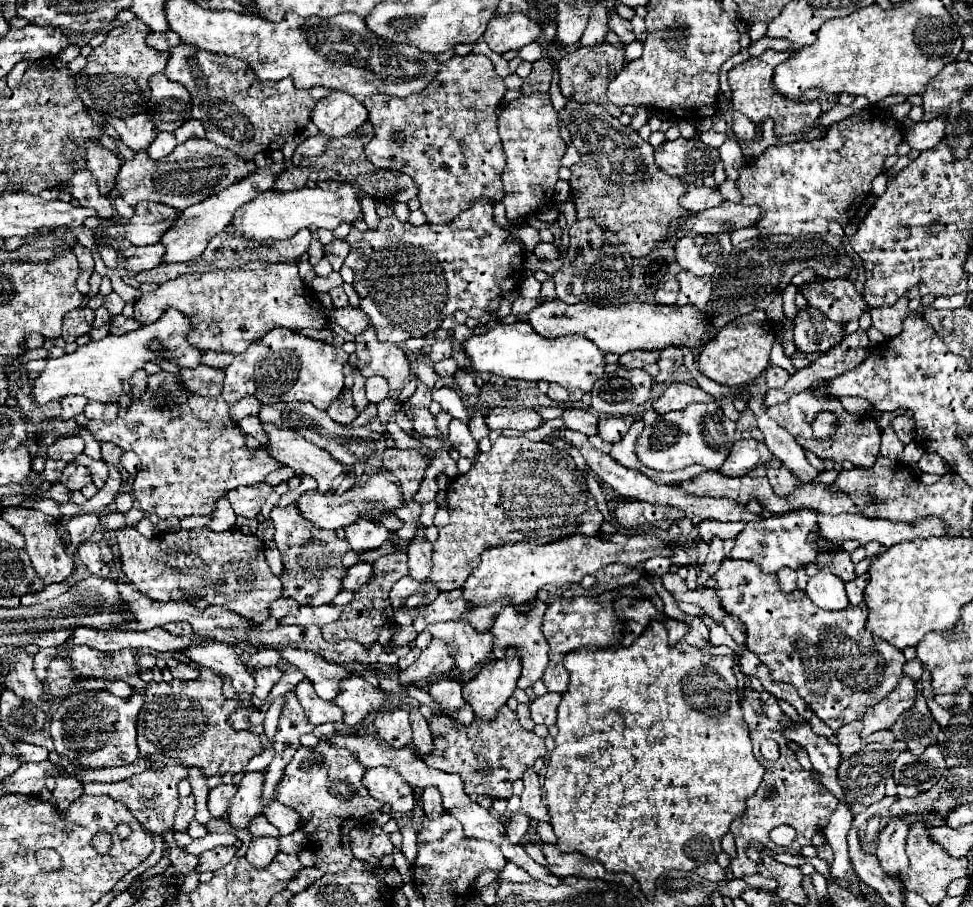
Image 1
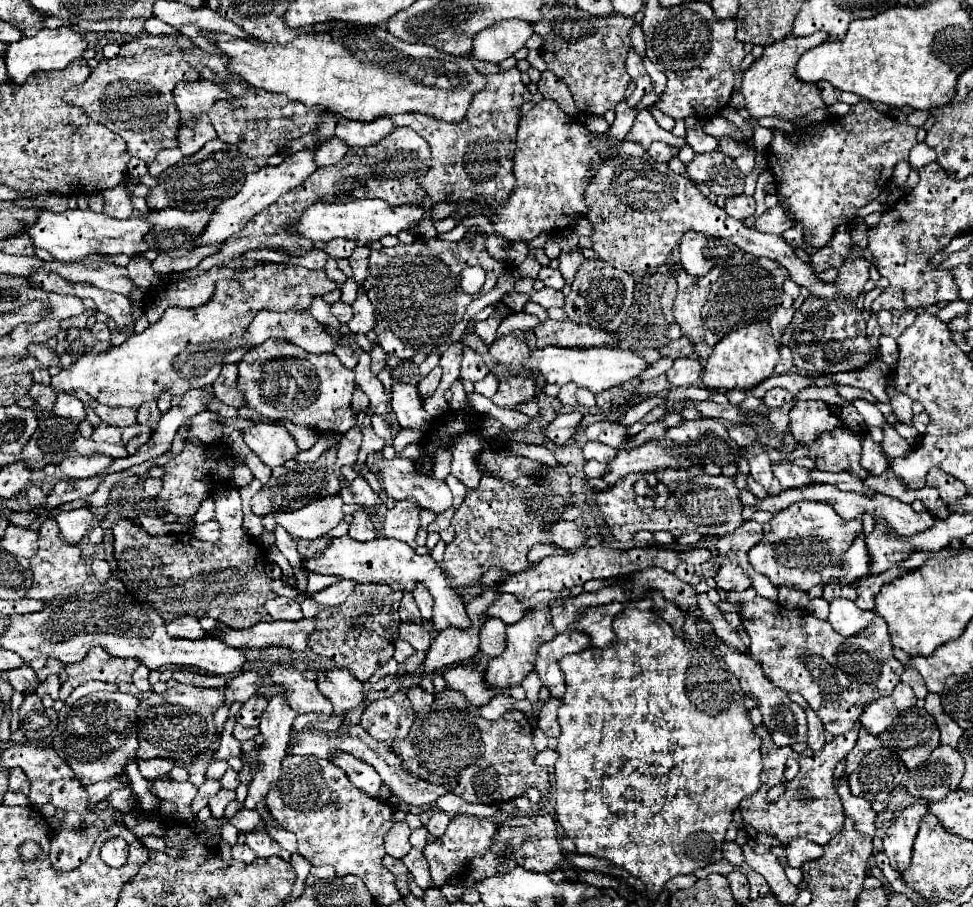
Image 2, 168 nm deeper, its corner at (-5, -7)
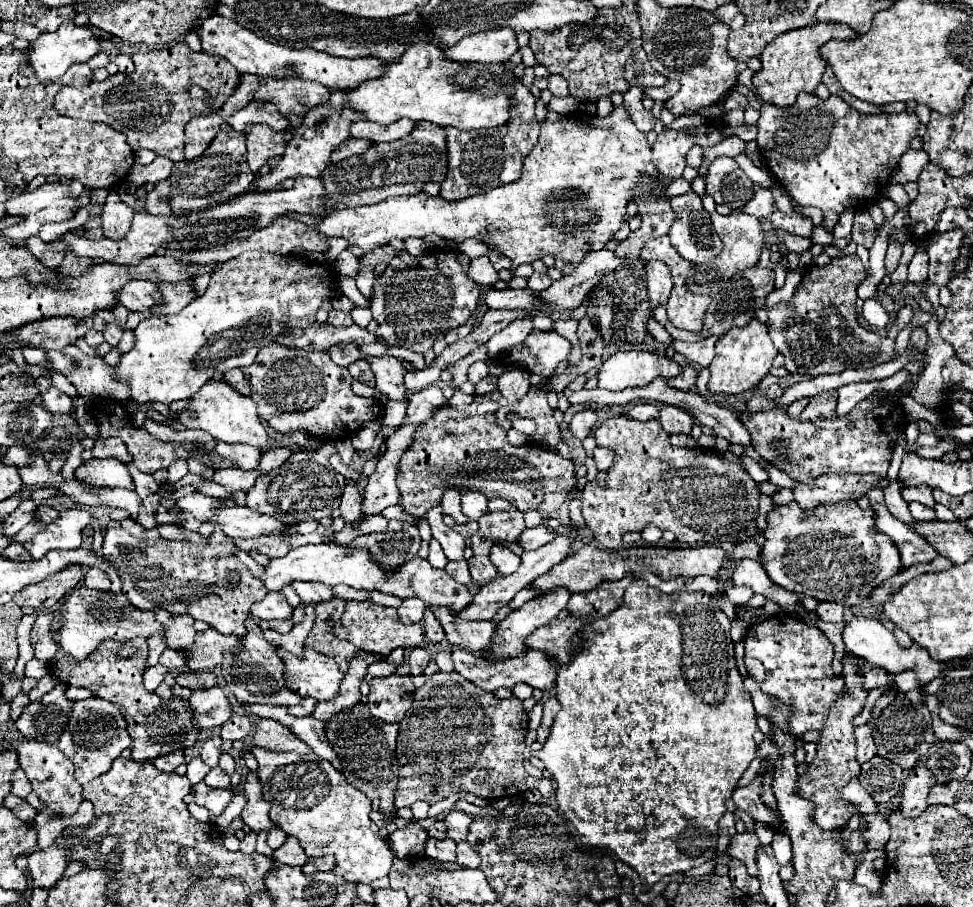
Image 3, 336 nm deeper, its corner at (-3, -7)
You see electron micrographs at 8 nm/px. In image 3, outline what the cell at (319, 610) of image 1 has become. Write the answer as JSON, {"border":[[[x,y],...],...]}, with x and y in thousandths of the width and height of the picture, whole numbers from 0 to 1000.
{"border":[[[222,693],[201,698],[197,713],[189,716],[191,718],[191,735],[195,740],[218,738],[228,731],[228,720],[234,713],[240,713],[243,709],[247,709],[247,705],[243,700],[228,700]]]}

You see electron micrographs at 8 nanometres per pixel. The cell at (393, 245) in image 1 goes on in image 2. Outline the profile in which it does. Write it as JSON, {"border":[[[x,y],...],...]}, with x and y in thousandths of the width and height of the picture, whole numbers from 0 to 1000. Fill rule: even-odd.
{"border":[[[485,250],[485,255],[487,255],[487,264],[485,261],[475,261],[473,266],[469,266],[469,268],[462,268],[462,266],[454,266],[454,264],[436,264],[434,261],[434,266],[432,264],[425,264],[423,268],[409,268],[407,272],[395,272],[395,275],[391,275],[391,277],[382,277],[380,279],[380,283],[378,283],[378,305],[374,308],[374,321],[376,321],[376,325],[378,325],[378,330],[380,330],[380,334],[382,334],[382,338],[384,338],[384,347],[386,347],[386,361],[384,361],[384,367],[386,367],[386,372],[388,372],[388,378],[391,378],[391,383],[397,387],[397,389],[401,389],[401,391],[405,391],[405,394],[411,394],[411,396],[421,396],[425,389],[444,389],[452,378],[456,378],[458,374],[460,374],[460,369],[462,369],[462,365],[467,363],[467,358],[477,350],[477,343],[479,343],[479,338],[481,338],[481,332],[483,330],[487,330],[487,327],[493,327],[493,325],[497,325],[497,323],[502,323],[502,321],[506,321],[508,316],[510,316],[510,312],[512,312],[512,308],[522,299],[520,297],[520,288],[512,288],[512,286],[508,286],[502,277],[499,277],[499,257],[497,255],[493,255],[493,250]],[[483,292],[493,292],[493,294],[497,294],[497,299],[499,299],[499,312],[497,312],[497,316],[487,325],[487,327],[481,327],[477,321],[475,321],[475,316],[473,316],[473,299],[477,297],[477,294],[483,294]]]}

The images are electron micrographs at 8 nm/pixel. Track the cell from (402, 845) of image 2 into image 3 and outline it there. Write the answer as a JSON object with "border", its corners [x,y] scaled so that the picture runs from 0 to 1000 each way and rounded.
{"border":[[[421,905],[415,914],[407,914],[401,921],[401,925],[403,925],[403,934],[405,934],[407,943],[411,943],[411,945],[434,943],[438,927],[440,927],[440,916],[434,910]]]}

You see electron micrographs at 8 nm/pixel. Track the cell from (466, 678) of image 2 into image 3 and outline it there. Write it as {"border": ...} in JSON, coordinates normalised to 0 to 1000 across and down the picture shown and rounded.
{"border":[[[469,716],[465,720],[465,727],[467,727],[467,740],[471,740],[481,751],[489,753],[491,757],[495,757],[499,762],[508,762],[512,757],[528,757],[530,753],[543,753],[549,760],[563,762],[569,757],[569,751],[571,751],[573,731],[569,727],[563,727],[561,722],[555,722],[555,718],[543,718],[536,724],[528,724],[528,727],[520,727],[520,729],[504,729],[499,724],[489,724],[483,718]]]}

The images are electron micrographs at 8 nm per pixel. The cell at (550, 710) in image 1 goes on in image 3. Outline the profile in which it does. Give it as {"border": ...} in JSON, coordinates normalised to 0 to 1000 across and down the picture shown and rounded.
{"border":[[[563,768],[561,775],[559,775],[559,791],[557,791],[557,797],[553,802],[553,819],[559,819],[561,817],[563,806],[567,802],[567,797],[569,797],[569,791],[571,791],[573,784],[576,784],[573,771],[571,768]]]}

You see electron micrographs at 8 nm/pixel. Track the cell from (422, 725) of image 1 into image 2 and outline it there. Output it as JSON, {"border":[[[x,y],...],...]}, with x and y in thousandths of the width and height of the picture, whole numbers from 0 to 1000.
{"border":[[[423,755],[423,757],[419,760],[419,771],[421,771],[425,784],[432,784],[434,779],[440,779],[442,775],[446,775],[446,766],[434,762],[432,755]]]}

